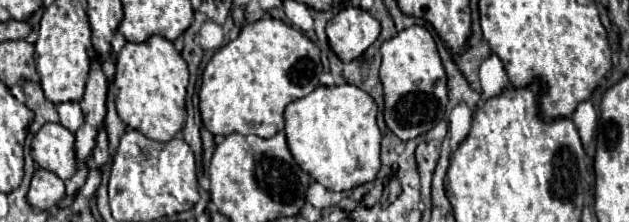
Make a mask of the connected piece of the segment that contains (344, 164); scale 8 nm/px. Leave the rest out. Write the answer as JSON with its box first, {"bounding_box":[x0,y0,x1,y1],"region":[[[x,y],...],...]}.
{"bounding_box":[284,85,380,191],"region":[[[356,85],[316,87],[310,95],[292,101],[284,111],[284,133],[296,163],[320,185],[348,191],[376,179],[380,169],[380,139],[374,99]]]}

